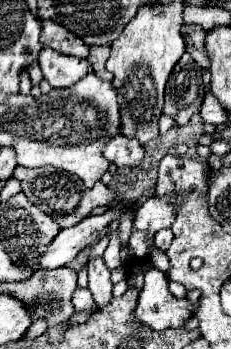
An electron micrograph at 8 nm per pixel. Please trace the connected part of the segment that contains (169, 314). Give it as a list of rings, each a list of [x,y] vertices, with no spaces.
[[[158,268],[144,274],[144,286],[134,308],[134,322],[144,324],[156,332],[166,328],[180,328],[194,312],[184,298],[176,298],[168,290],[168,278]]]

